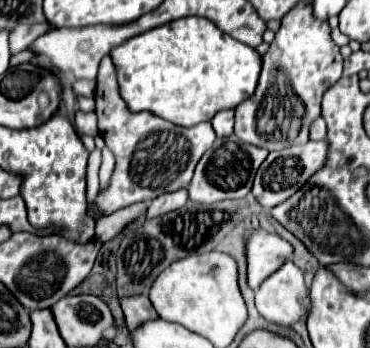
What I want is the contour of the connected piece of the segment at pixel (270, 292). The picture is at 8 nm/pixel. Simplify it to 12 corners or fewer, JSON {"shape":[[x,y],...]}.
{"shape":[[289,260],[255,292],[259,314],[293,326],[311,310],[303,272]]}

